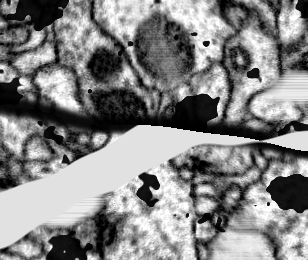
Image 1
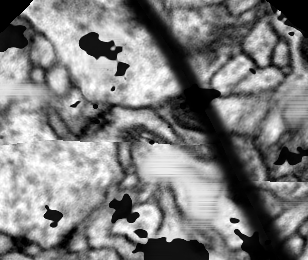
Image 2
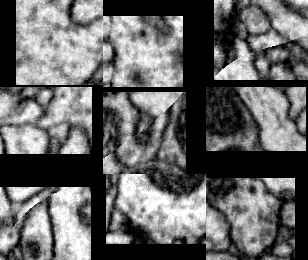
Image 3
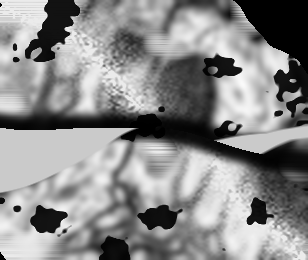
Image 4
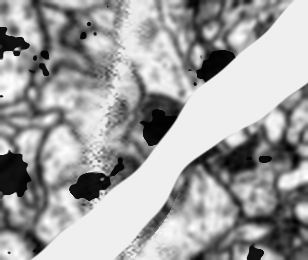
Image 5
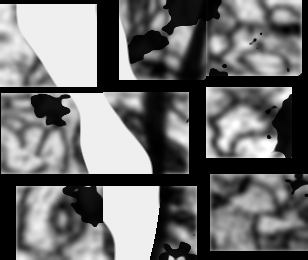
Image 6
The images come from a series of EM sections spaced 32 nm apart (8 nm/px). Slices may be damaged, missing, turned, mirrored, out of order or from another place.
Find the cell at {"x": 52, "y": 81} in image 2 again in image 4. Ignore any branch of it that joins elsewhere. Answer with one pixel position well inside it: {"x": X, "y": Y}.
{"x": 120, "y": 213}

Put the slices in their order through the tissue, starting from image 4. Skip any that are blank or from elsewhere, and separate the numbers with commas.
4, 5, 6, 1, 2, 3

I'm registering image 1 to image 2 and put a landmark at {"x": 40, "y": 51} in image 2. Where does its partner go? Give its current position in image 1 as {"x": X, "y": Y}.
{"x": 206, "y": 235}

